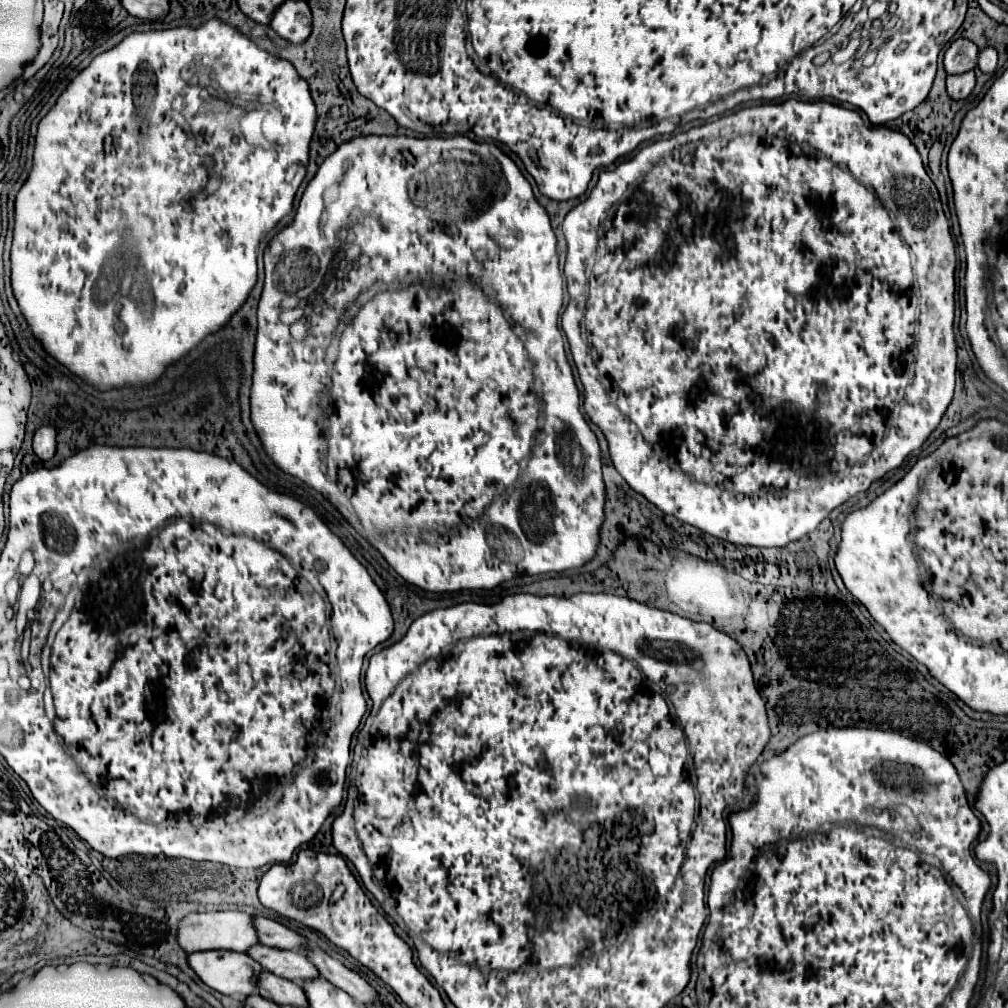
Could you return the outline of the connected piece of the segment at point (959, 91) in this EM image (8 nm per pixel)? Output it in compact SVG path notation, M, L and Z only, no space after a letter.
M966 71L960 75L948 75L946 77L946 85L948 85L948 95L952 99L964 99L970 95L970 91L974 89L974 71Z

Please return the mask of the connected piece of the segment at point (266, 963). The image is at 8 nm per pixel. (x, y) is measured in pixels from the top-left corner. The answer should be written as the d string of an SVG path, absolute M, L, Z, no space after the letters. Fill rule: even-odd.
M256 945L248 949L248 955L258 961L264 971L270 971L278 977L296 981L300 985L302 979L314 979L318 977L316 967L312 967L312 963L308 963L308 959L304 959L304 955L300 955L300 951L284 951L284 949L276 949L276 947L264 947L264 945Z

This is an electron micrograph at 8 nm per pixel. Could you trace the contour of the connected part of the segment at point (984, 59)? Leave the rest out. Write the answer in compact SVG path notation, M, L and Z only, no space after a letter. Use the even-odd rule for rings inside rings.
M986 47L978 55L978 67L984 73L992 73L996 69L996 61L998 61L998 57L996 57L996 49L994 47Z

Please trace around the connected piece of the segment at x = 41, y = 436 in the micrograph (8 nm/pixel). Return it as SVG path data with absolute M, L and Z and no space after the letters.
M42 427L42 429L38 429L34 433L32 447L34 447L34 453L42 461L52 459L54 453L56 453L56 429L54 427Z

